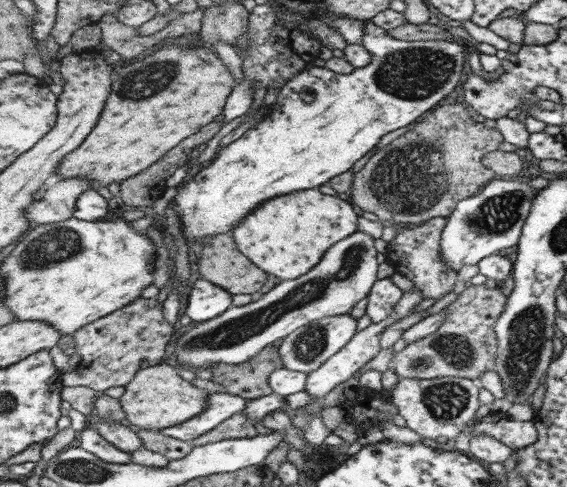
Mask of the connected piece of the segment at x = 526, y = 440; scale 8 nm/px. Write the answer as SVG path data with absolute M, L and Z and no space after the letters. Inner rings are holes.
M497 413L488 414L474 427L472 437L480 434L492 436L512 450L520 450L537 439L536 428L531 420L518 422Z

